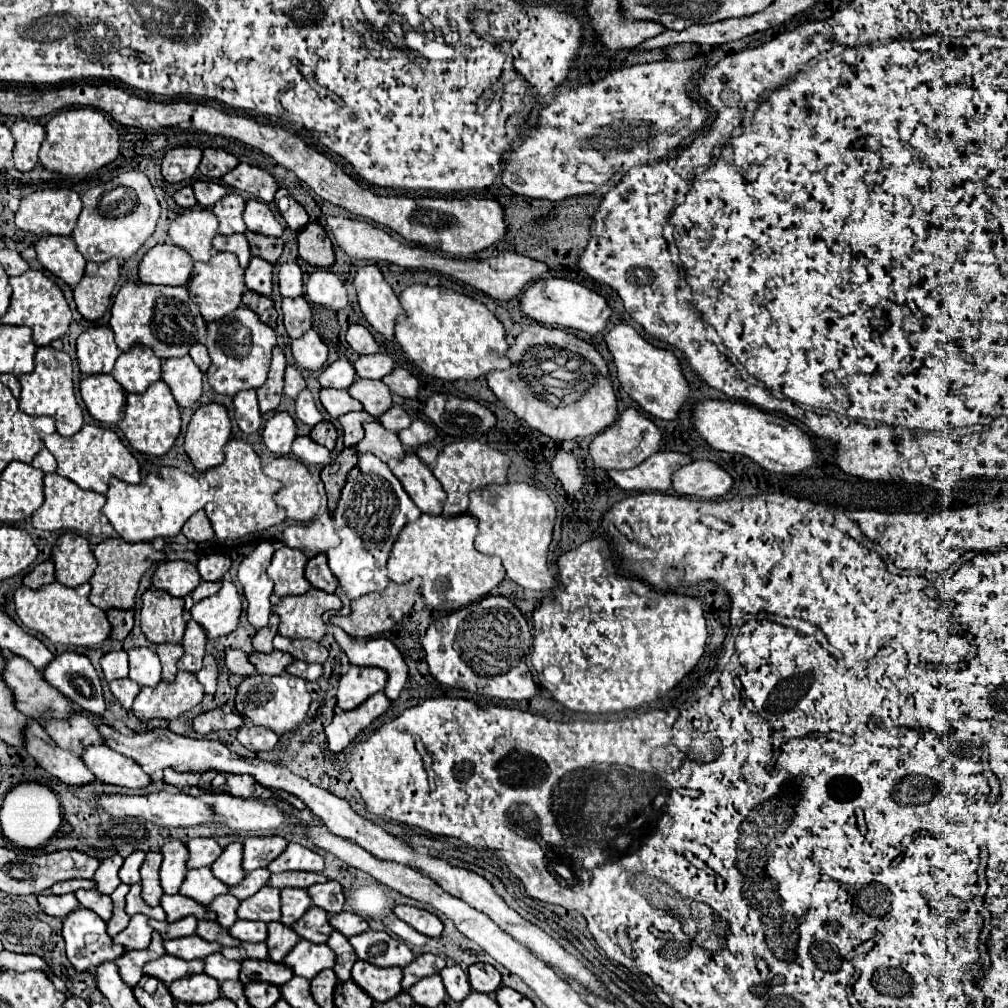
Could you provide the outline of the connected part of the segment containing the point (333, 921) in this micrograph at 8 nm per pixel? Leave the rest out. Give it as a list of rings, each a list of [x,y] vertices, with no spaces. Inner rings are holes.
[[[339,912],[339,914],[331,916],[329,918],[329,924],[333,926],[333,930],[341,932],[347,938],[349,936],[355,936],[355,934],[361,934],[361,932],[365,932],[369,928],[369,924],[361,916],[349,914],[349,912]]]

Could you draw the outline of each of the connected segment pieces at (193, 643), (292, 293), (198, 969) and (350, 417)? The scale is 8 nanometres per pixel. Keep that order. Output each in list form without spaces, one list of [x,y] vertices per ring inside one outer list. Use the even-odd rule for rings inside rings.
[[[189,620],[187,628],[185,628],[185,636],[183,636],[183,648],[185,654],[183,658],[177,662],[179,670],[187,670],[187,672],[199,672],[201,670],[201,660],[205,656],[205,644],[207,644],[207,636],[205,630],[195,622]]]
[[[295,262],[281,264],[277,280],[279,280],[279,292],[283,298],[297,298],[303,294],[303,272]]]
[[[165,954],[157,960],[151,960],[143,966],[143,974],[161,980],[167,986],[173,980],[179,980],[179,978],[191,976],[191,974],[201,974],[201,972],[203,972],[203,962],[201,960],[187,962],[187,960],[181,960],[181,958],[173,958],[169,954]]]
[[[349,412],[349,414],[343,414],[339,418],[341,426],[343,426],[343,438],[345,438],[345,446],[355,446],[363,440],[363,426],[361,422],[371,422],[371,420],[377,420],[377,418],[371,418],[367,412]]]

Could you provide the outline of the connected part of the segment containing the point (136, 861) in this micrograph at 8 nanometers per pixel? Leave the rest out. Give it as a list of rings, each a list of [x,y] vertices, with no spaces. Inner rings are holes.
[[[135,852],[135,854],[129,854],[119,870],[119,878],[123,884],[137,884],[139,882],[139,866],[143,864],[143,852]]]

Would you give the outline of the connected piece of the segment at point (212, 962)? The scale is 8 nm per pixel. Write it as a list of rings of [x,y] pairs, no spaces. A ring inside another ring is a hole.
[[[215,952],[215,954],[207,956],[203,962],[205,962],[205,974],[209,974],[211,978],[215,978],[219,982],[223,982],[223,980],[239,980],[241,964],[223,958],[221,952]]]

